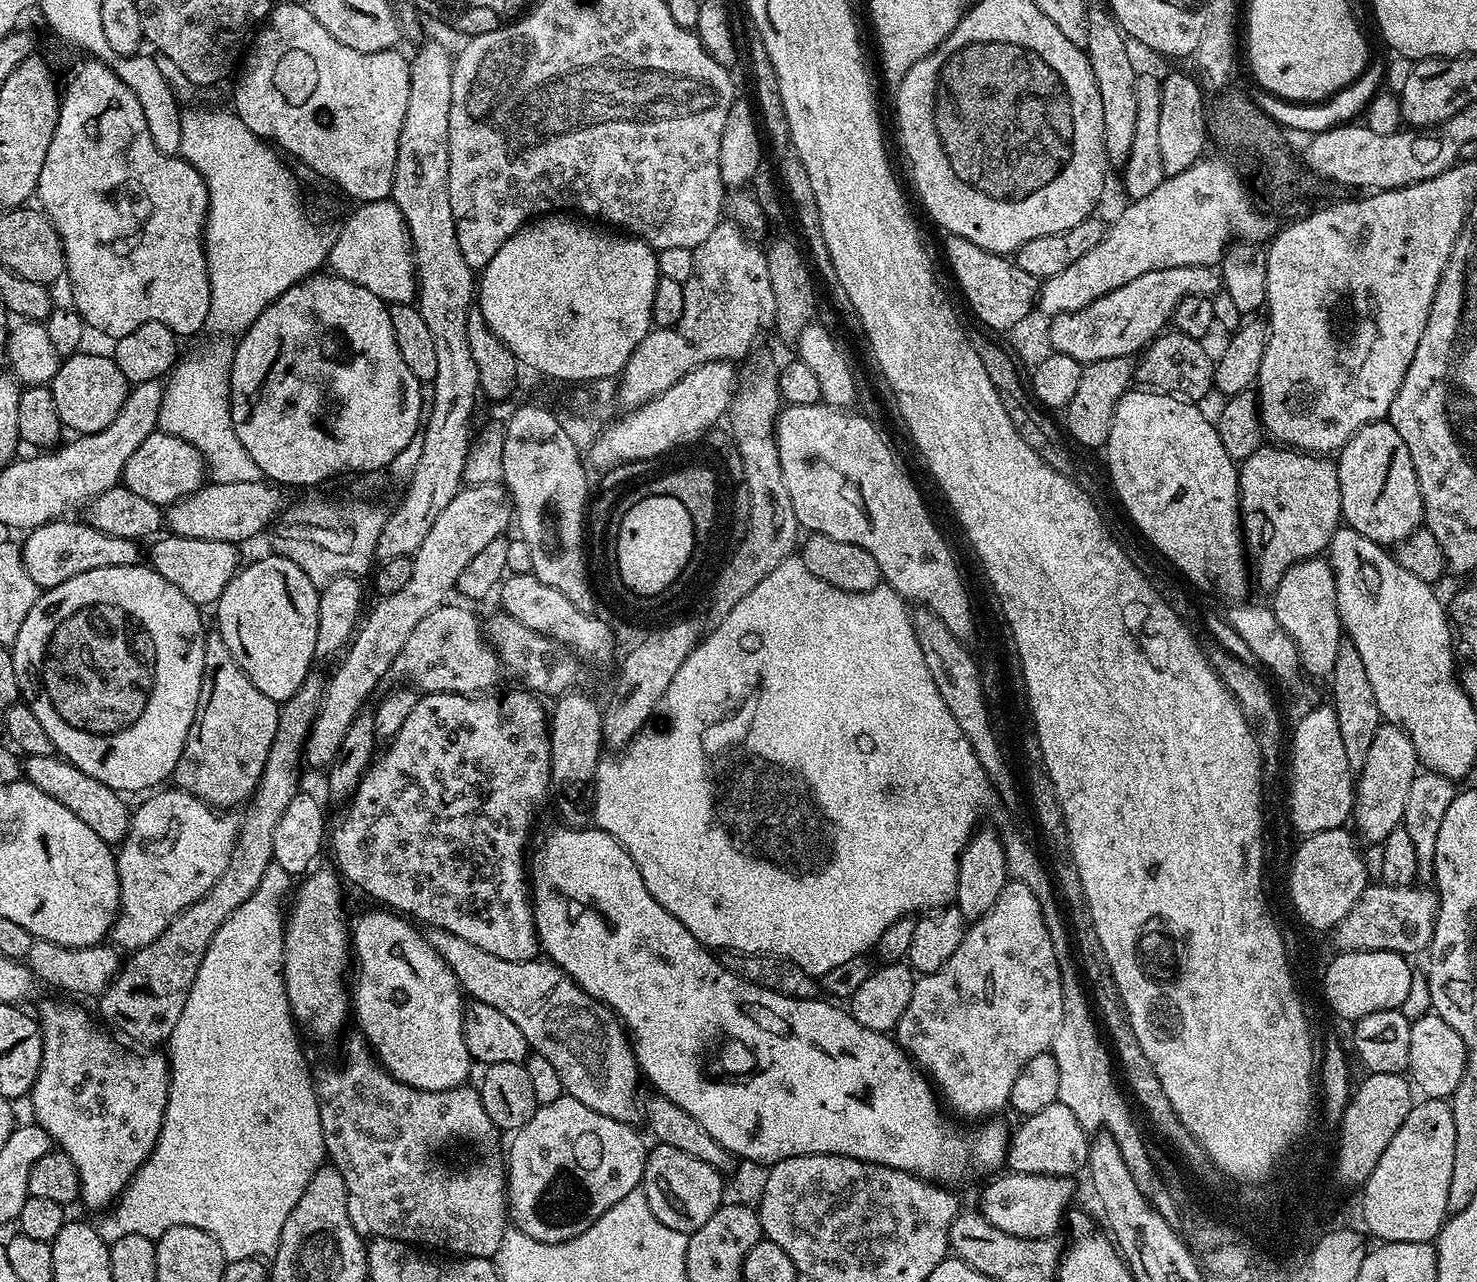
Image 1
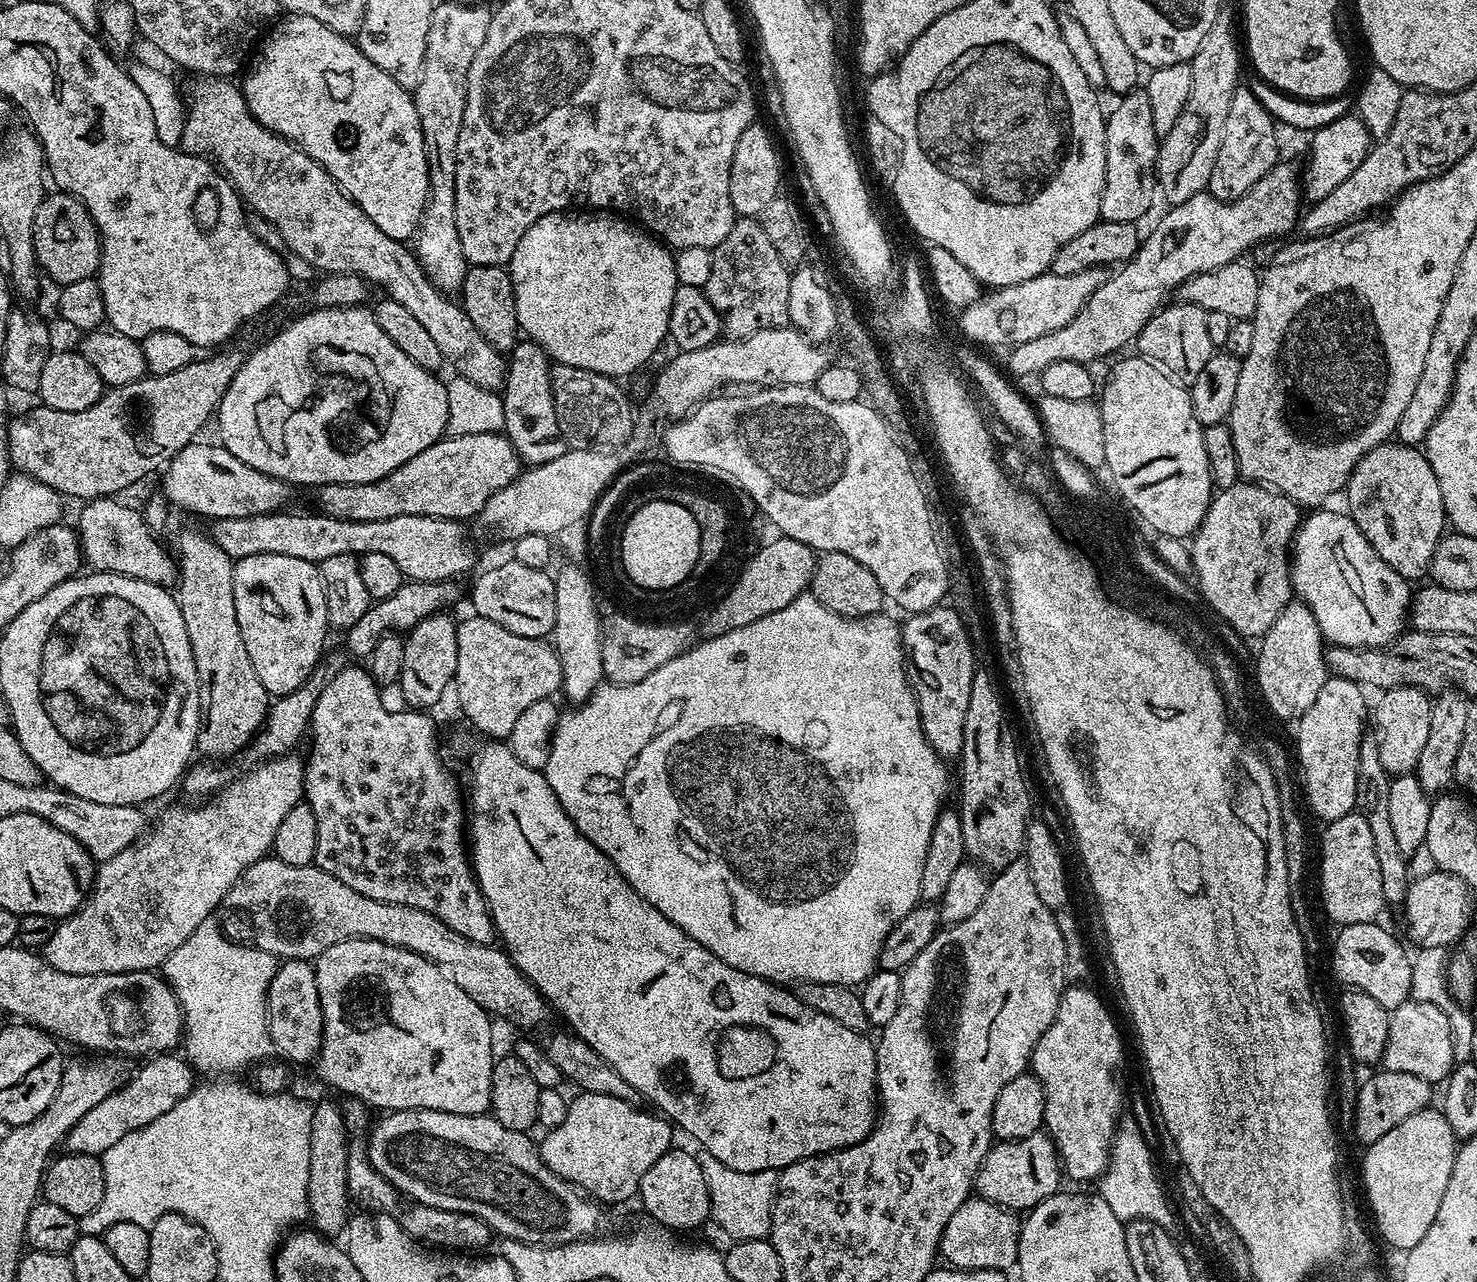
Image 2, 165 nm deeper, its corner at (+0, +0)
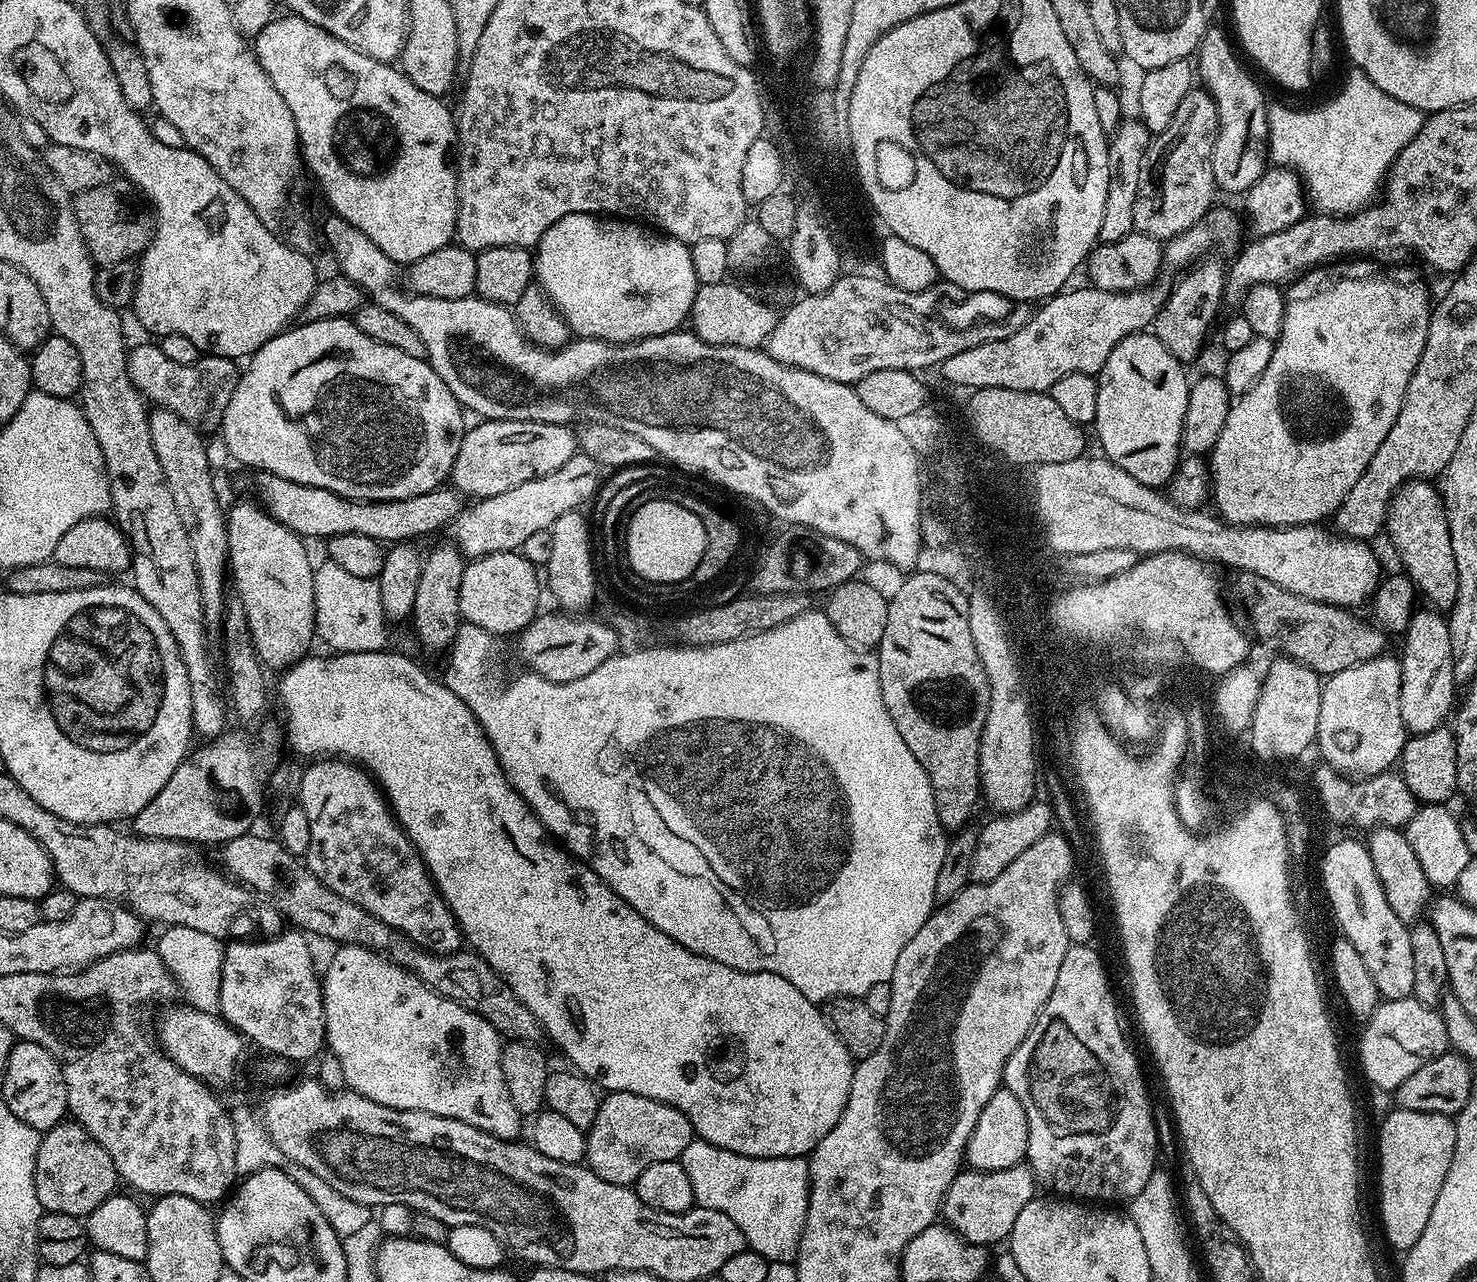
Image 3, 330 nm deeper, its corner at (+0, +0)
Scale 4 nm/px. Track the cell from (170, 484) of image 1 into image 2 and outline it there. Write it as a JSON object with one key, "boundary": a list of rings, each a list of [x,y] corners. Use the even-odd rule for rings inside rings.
{"boundary":[[[193,442],[169,460],[163,469],[163,495],[169,505],[185,508],[196,516],[208,516],[209,521],[222,518],[246,518],[267,512],[279,512],[288,500],[289,485],[283,480],[262,474],[246,462],[234,458],[230,450],[219,443]]]}

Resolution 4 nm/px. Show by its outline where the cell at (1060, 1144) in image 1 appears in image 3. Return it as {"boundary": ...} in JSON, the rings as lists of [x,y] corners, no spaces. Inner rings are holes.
{"boundary":[[[1021,1162],[1006,1170],[978,1172],[961,1170],[950,1182],[944,1195],[942,1220],[952,1228],[967,1244],[993,1246],[999,1240],[1007,1241],[1014,1230],[1014,1218],[1022,1214],[1022,1206],[1034,1199],[1038,1185],[1031,1168]]]}

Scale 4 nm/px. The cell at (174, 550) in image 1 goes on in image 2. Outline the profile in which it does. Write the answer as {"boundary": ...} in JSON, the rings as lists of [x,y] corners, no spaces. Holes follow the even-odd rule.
{"boundary":[[[100,496],[87,501],[80,512],[78,535],[80,550],[89,569],[97,572],[117,572],[142,582],[154,582],[171,589],[178,580],[178,560],[160,545],[157,533],[144,521],[139,507],[119,504],[119,499]],[[89,564],[89,565],[88,565]]]}

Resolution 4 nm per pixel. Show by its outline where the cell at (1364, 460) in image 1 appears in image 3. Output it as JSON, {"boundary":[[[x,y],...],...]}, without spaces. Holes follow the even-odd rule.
{"boundary":[[[1427,479],[1409,480],[1401,486],[1388,503],[1388,518],[1386,521],[1386,536],[1392,539],[1392,548],[1400,559],[1403,575],[1416,585],[1417,593],[1429,600],[1436,610],[1451,610],[1458,598],[1458,565],[1454,562],[1454,546],[1450,546],[1450,530],[1448,515],[1444,509],[1444,498],[1439,487]]]}

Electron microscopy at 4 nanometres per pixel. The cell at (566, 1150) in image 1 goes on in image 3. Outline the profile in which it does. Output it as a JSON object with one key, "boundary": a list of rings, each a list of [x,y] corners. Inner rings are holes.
{"boundary":[[[609,1092],[601,1099],[598,1118],[587,1129],[586,1139],[587,1167],[606,1182],[632,1186],[646,1166],[679,1160],[694,1133],[686,1114],[674,1106],[629,1092]]]}

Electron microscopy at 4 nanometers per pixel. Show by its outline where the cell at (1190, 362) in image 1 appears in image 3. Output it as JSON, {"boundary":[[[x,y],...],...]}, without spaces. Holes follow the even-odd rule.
{"boundary":[[[1204,258],[1183,273],[1176,285],[1171,285],[1168,298],[1160,307],[1154,321],[1154,334],[1181,362],[1189,362],[1204,348],[1208,331],[1216,320],[1216,311],[1224,300],[1224,281],[1226,279],[1225,261]]]}

